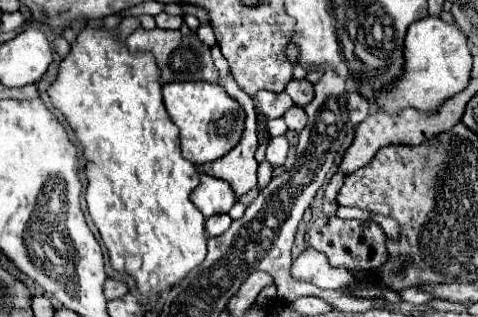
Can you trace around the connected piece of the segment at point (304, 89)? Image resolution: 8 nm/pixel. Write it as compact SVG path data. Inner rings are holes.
M293 79L287 89L285 89L287 95L291 95L291 99L299 105L299 107L305 107L311 99L313 99L313 85L307 81L307 79Z

